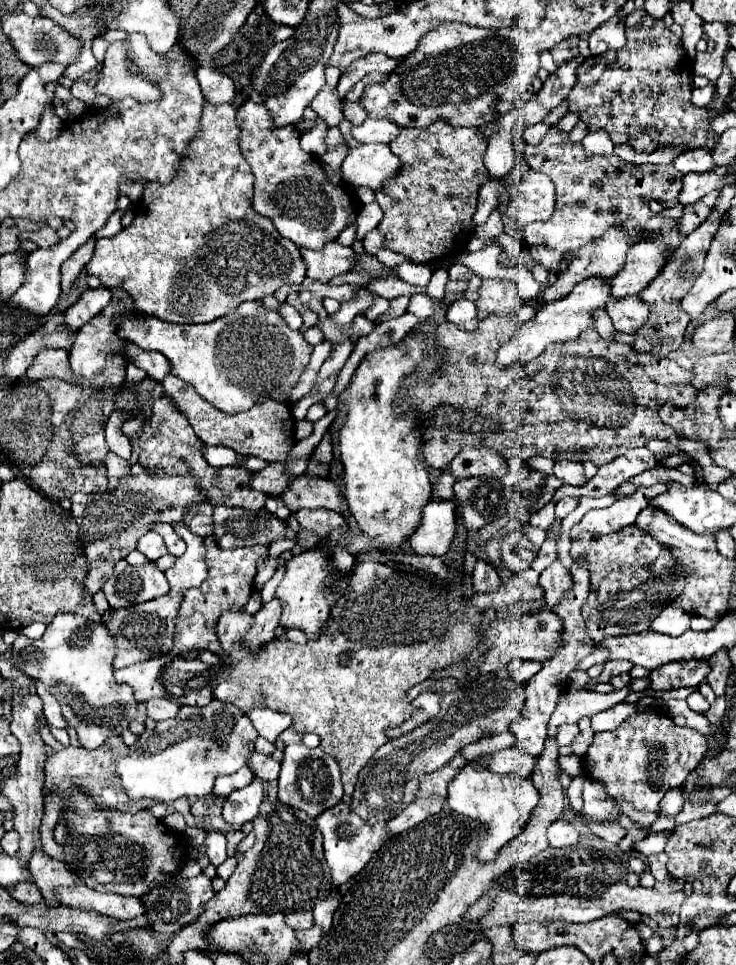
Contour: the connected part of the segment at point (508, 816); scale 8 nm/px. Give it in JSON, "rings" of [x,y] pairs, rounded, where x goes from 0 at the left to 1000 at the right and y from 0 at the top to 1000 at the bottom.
{"rings":[[[630,794],[630,798],[620,804],[620,808],[609,815],[609,835],[628,844],[652,850],[660,856],[660,866],[649,875],[649,889],[655,893],[671,891],[677,881],[696,870],[707,858],[720,850],[723,839],[728,837],[734,823],[720,806],[707,806],[698,802],[668,802],[666,798],[641,798],[641,794]]]}

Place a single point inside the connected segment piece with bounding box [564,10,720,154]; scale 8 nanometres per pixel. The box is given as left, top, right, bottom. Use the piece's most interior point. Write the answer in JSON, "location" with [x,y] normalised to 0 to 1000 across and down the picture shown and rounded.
{"location":[861,99]}

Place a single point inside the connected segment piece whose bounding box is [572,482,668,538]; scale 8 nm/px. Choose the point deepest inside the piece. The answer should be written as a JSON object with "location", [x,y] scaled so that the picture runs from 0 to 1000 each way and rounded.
{"location":[846,532]}

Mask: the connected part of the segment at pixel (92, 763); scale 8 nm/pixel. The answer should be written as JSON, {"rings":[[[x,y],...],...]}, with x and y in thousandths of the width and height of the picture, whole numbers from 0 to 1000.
{"rings":[[[163,763],[147,765],[130,777],[117,777],[111,773],[90,773],[84,777],[79,777],[73,783],[68,783],[63,788],[63,812],[60,812],[60,821],[73,821],[76,819],[82,823],[82,827],[87,829],[92,825],[95,815],[103,812],[111,819],[117,819],[117,823],[122,823],[130,829],[133,835],[149,837],[149,839],[166,839],[166,841],[188,841],[193,837],[204,837],[204,835],[215,833],[215,831],[207,831],[207,827],[179,829],[179,827],[174,827],[174,823],[168,823],[168,819],[163,815],[163,806],[152,798],[155,788],[163,785],[163,781],[168,781],[168,777],[174,777],[174,773],[166,769]]]}

